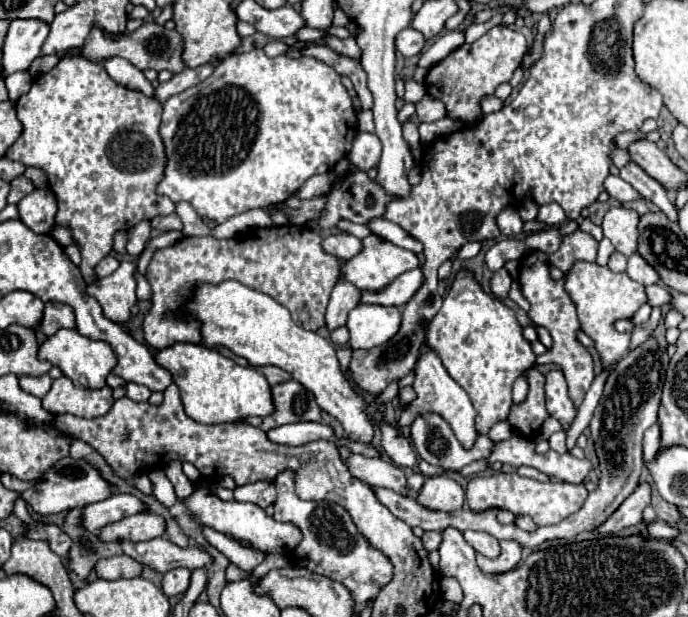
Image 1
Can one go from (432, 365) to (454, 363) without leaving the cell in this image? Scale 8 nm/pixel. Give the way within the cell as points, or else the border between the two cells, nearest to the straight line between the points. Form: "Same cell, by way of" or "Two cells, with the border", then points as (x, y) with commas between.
Two cells, with the border (426, 340), (440, 355), (442, 364), (444, 364), (448, 374), (468, 393), (477, 412), (475, 427), (479, 435)

